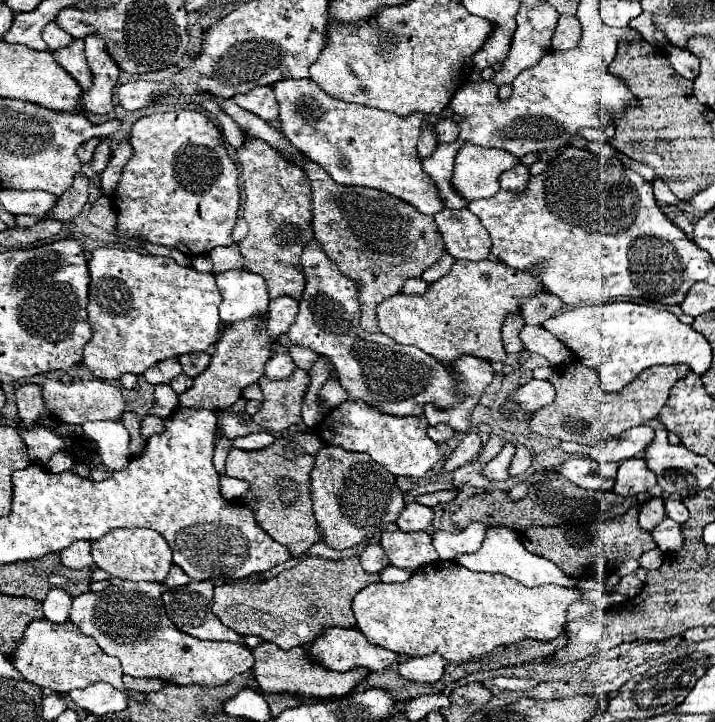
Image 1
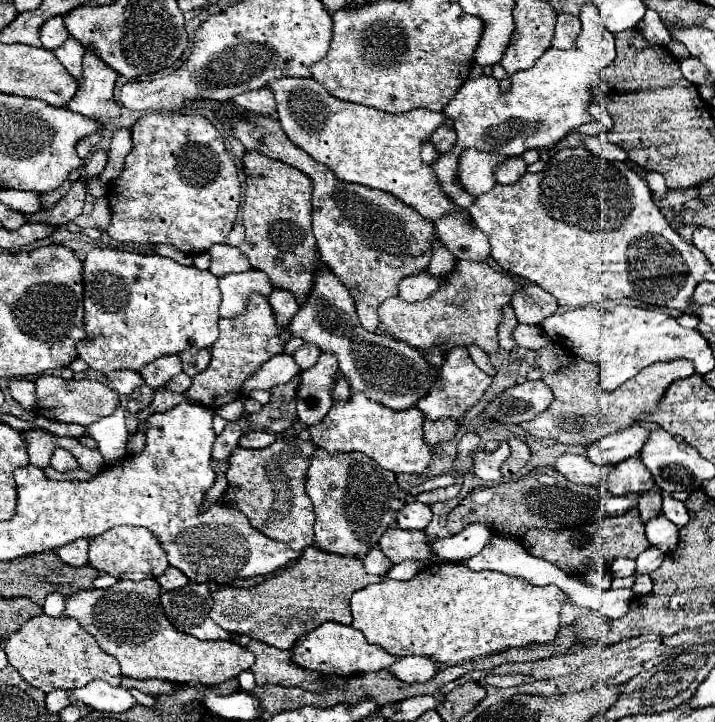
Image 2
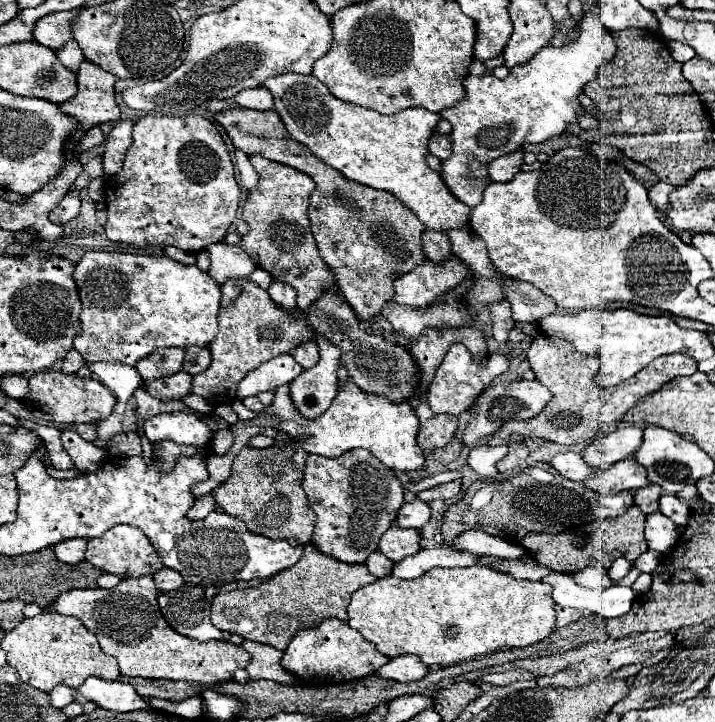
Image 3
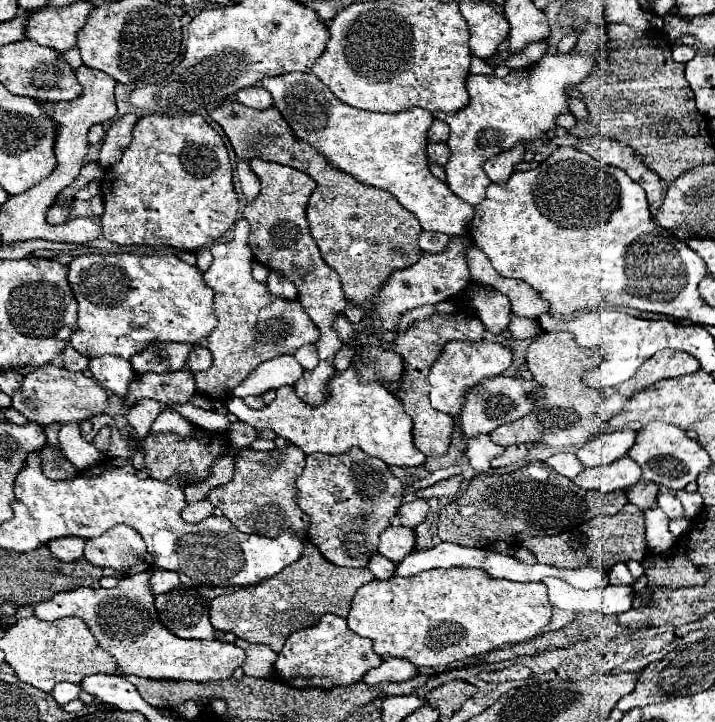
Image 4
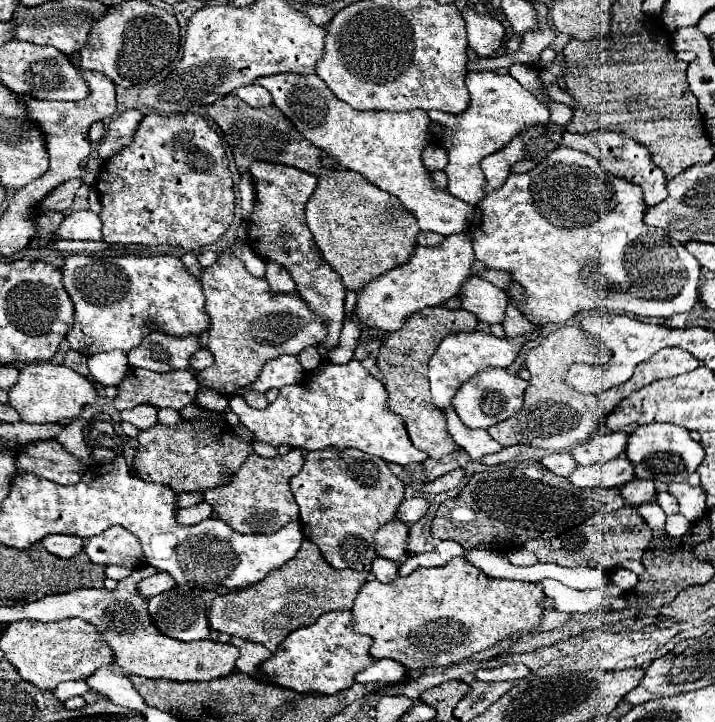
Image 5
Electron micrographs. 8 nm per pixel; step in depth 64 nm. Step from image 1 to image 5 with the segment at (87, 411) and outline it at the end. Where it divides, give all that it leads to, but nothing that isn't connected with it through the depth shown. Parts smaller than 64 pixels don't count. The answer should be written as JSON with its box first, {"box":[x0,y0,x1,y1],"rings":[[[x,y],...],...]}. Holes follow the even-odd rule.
{"box":[8,362,100,424],"rings":[[[52,362],[44,364],[28,364],[20,370],[18,384],[8,392],[12,408],[16,408],[24,422],[34,424],[56,424],[66,420],[80,418],[84,406],[96,404],[100,398],[98,388],[86,378],[74,372],[68,366],[58,366]]]}

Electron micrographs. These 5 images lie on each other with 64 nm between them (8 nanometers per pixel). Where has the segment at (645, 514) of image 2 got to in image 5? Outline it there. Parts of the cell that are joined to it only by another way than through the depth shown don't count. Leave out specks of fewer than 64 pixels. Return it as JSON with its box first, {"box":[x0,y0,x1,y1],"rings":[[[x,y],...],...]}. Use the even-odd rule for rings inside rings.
{"box":[620,478,656,506],"rings":[[[636,478],[636,480],[632,480],[632,484],[626,484],[620,492],[622,492],[622,498],[626,500],[626,504],[640,506],[640,504],[648,504],[654,500],[656,486],[652,480]]]}

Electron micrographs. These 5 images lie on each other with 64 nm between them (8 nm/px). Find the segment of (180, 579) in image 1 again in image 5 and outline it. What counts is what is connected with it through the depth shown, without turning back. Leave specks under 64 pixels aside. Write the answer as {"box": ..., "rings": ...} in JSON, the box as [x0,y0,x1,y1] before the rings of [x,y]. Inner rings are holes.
{"box":[140,572,176,596],"rings":[[[156,572],[154,576],[148,576],[140,582],[140,594],[142,596],[156,596],[160,592],[166,592],[166,590],[172,590],[176,586],[174,578],[170,574],[164,574],[164,572]]]}

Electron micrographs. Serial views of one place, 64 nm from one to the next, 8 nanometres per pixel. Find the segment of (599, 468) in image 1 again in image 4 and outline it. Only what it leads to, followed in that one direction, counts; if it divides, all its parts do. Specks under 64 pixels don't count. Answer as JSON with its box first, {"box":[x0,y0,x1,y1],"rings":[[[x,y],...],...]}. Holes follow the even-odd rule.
{"box":[546,452,584,480],"rings":[[[564,452],[564,454],[554,454],[546,460],[546,464],[550,468],[554,468],[558,474],[574,480],[582,470],[584,470],[584,464],[576,458],[576,454],[572,452]]]}

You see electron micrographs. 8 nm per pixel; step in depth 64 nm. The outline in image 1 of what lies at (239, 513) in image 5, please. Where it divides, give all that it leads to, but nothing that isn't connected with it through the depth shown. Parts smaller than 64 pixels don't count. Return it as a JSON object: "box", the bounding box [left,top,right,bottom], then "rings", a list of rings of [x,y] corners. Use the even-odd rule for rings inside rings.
{"box":[226,432,324,558],"rings":[[[296,432],[292,436],[276,438],[262,450],[244,452],[232,448],[226,458],[226,476],[250,482],[250,492],[244,496],[244,504],[256,512],[258,524],[276,542],[284,544],[292,558],[302,558],[306,550],[320,540],[310,494],[310,472],[320,448],[324,448],[324,440],[320,436],[312,432]]]}

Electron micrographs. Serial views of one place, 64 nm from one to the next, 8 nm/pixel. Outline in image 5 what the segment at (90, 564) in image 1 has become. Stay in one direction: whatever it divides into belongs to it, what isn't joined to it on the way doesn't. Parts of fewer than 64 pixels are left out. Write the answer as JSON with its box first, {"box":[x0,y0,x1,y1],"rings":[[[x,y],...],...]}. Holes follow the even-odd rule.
{"box":[42,534,82,558],"rings":[[[64,534],[46,536],[42,544],[50,554],[56,554],[60,558],[72,558],[82,552],[82,538],[78,536],[64,536]]]}

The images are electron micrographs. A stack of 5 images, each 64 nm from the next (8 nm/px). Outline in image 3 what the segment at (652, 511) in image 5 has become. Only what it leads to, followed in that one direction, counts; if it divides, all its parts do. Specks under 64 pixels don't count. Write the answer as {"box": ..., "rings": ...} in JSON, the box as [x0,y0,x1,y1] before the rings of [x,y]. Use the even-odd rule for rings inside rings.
{"box":[646,512,678,554],"rings":[[[660,512],[648,514],[646,516],[646,540],[652,550],[666,554],[670,548],[674,548],[674,544],[678,540],[676,526],[672,524],[672,520],[668,520]]]}

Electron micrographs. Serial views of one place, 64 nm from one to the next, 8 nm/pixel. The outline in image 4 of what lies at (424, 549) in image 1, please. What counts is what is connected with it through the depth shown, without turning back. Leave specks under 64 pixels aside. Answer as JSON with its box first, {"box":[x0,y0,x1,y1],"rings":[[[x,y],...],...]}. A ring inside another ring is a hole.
{"box":[378,526,416,562],"rings":[[[388,526],[382,534],[380,534],[380,544],[378,544],[378,552],[382,556],[386,556],[392,562],[402,562],[402,558],[410,552],[414,552],[416,548],[416,534],[410,528],[404,526]]]}

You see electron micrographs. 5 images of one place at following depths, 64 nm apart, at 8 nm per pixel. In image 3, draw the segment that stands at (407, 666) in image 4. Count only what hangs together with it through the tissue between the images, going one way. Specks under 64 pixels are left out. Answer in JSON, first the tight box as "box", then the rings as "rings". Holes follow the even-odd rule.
{"box":[376,656,430,682],"rings":[[[398,656],[392,658],[386,666],[382,666],[376,674],[396,682],[412,682],[412,680],[422,680],[428,672],[430,668],[416,656]]]}

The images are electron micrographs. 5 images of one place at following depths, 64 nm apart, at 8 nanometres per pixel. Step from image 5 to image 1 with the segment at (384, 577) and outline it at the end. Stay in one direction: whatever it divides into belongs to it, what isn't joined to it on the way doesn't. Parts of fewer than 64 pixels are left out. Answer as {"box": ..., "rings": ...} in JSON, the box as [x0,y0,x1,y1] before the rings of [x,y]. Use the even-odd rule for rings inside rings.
{"box":[360,544,388,572],"rings":[[[366,544],[360,550],[360,564],[366,572],[380,572],[382,568],[388,566],[388,558],[382,550],[380,544]]]}

